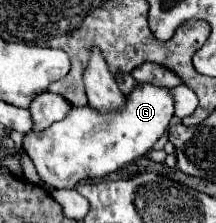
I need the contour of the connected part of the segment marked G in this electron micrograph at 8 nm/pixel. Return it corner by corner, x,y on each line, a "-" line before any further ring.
138,83
126,95
120,111
102,113
88,105
70,107
68,115
62,121
52,123
46,131
24,135
24,149
48,187
72,189
82,179
102,177
152,151
154,143
166,133
172,115
174,99
170,89

